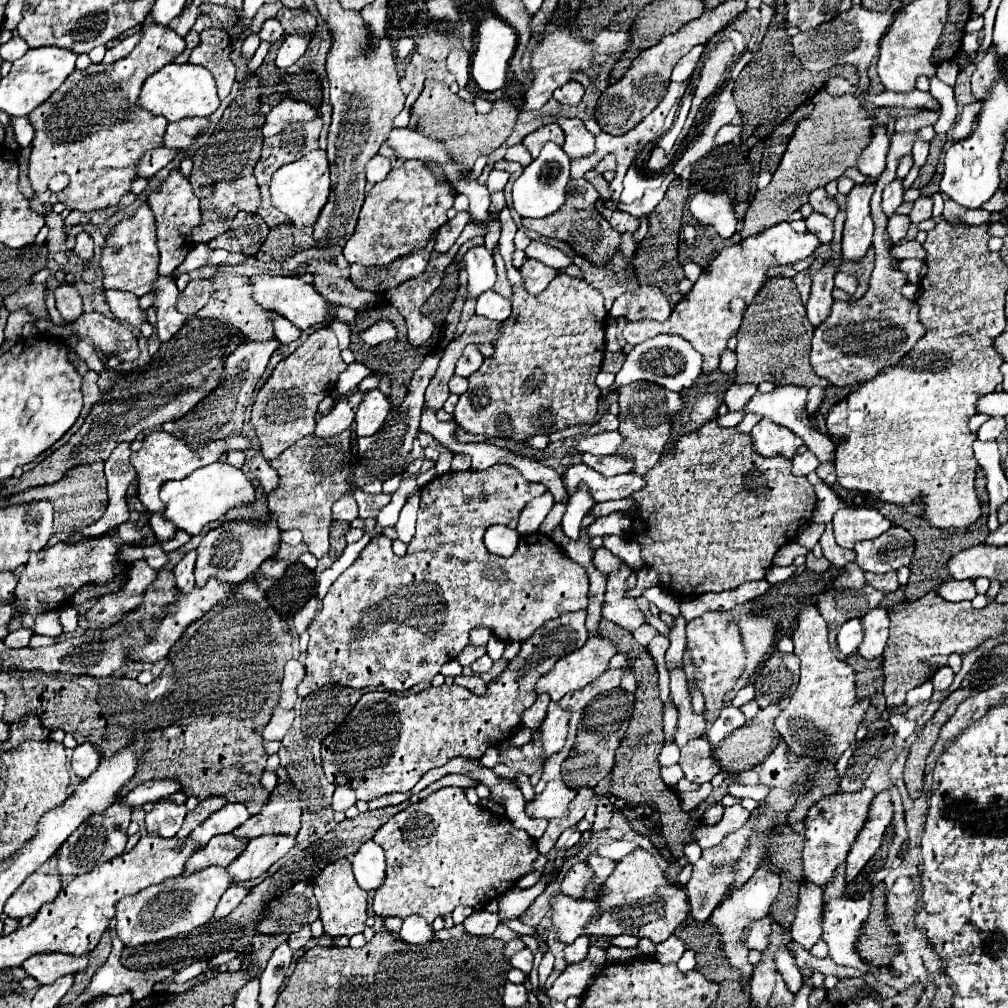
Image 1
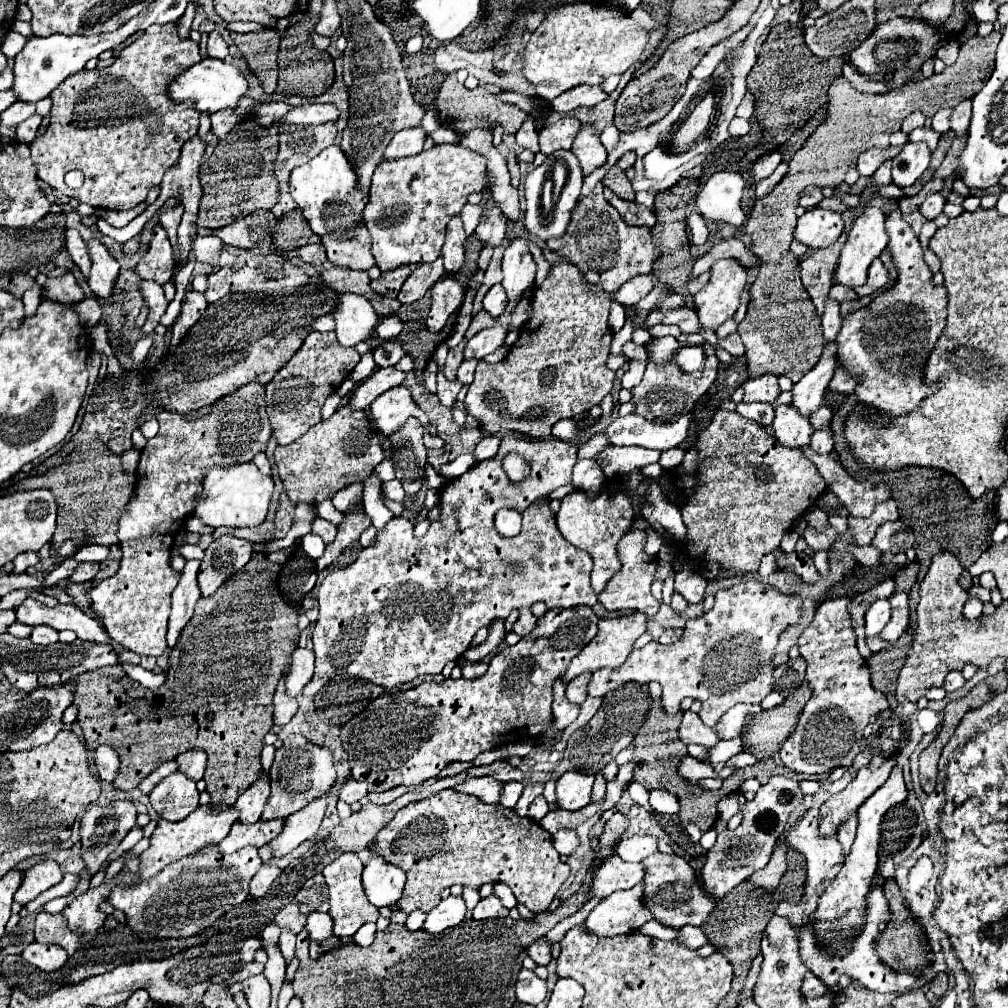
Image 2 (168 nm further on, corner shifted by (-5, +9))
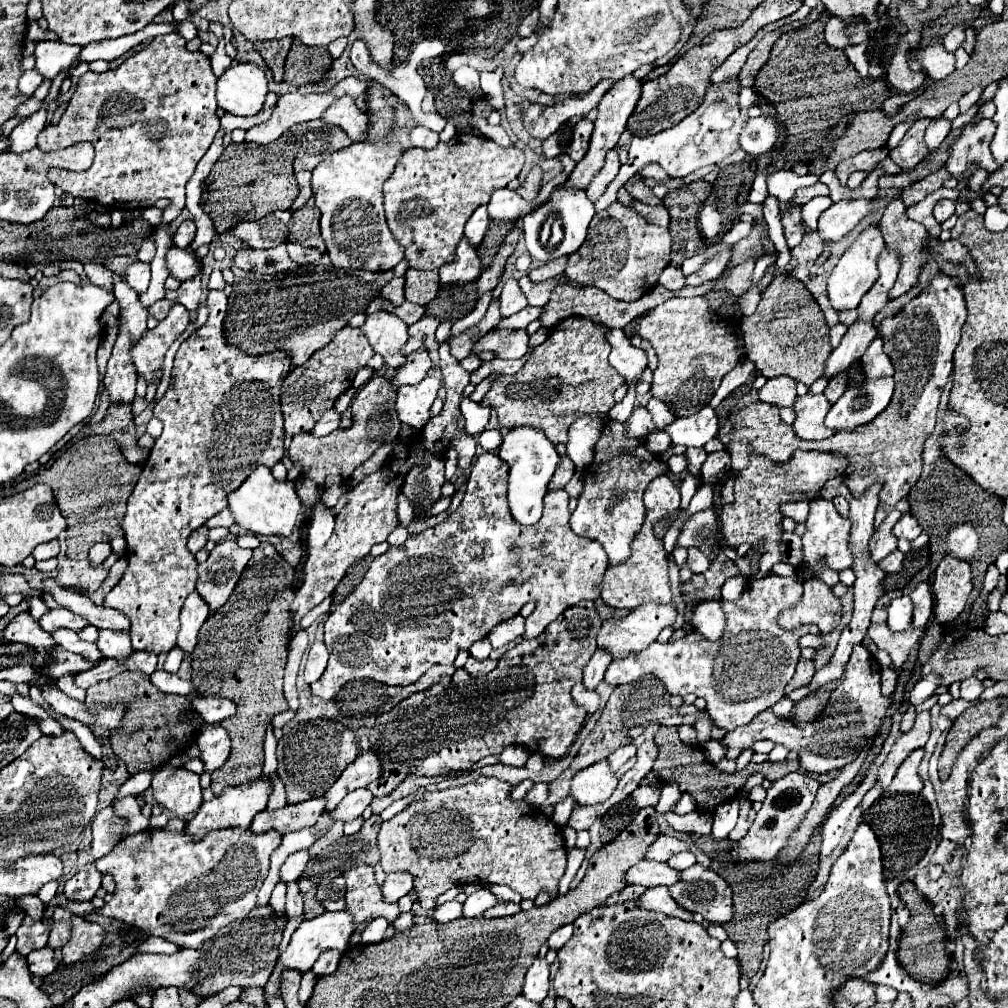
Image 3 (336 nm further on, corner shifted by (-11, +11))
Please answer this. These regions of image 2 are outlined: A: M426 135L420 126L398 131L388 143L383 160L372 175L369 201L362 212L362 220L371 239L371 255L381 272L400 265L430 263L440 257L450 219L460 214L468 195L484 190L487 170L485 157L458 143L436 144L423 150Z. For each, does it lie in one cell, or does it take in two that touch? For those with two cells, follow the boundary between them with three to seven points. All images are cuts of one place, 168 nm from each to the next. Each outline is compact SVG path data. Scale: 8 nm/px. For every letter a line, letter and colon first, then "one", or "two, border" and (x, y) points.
A: two, border (422, 150), (415, 154), (383, 160)

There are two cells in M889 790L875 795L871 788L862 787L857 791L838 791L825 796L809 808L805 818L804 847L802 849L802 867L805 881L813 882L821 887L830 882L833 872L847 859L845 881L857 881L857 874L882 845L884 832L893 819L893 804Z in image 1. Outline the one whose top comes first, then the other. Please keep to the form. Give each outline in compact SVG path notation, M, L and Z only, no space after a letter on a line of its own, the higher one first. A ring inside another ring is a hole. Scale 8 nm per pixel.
M868 787L852 792L838 791L836 794L825 796L809 808L805 818L805 842L802 849L805 881L821 887L830 882L835 868L845 863L857 834L864 827L865 820L868 820L869 808L874 796L876 796L875 792Z
M883 790L873 797L868 820L865 820L865 825L857 834L846 858L846 883L858 880L858 877L855 876L863 870L865 864L871 864L870 859L882 845L884 832L891 825L894 816L893 804L891 804L891 796L889 795L889 790Z

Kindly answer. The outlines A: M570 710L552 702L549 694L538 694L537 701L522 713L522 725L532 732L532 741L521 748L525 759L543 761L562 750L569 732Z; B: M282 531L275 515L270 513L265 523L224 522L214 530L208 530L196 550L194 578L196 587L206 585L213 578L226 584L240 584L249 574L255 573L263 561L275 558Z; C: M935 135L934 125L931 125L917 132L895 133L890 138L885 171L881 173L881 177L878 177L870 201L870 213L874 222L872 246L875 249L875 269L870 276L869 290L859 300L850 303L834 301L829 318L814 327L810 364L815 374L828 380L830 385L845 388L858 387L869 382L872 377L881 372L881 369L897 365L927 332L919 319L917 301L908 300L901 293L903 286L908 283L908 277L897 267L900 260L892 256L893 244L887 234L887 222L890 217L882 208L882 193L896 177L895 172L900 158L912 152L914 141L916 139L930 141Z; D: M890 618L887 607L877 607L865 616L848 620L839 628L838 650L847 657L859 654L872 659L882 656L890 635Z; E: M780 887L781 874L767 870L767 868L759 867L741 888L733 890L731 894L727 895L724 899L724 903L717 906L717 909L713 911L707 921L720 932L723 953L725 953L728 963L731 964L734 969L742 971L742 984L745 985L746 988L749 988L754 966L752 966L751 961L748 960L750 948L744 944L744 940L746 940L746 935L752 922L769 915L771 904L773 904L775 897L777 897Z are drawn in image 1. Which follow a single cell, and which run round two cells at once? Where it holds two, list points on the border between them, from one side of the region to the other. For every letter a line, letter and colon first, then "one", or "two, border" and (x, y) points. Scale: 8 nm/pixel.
A: two, border (551, 700), (548, 703), (545, 717), (538, 730), (538, 736), (533, 738)
B: one
C: one
D: two, border (861, 619), (863, 638), (856, 651), (857, 653)
E: one

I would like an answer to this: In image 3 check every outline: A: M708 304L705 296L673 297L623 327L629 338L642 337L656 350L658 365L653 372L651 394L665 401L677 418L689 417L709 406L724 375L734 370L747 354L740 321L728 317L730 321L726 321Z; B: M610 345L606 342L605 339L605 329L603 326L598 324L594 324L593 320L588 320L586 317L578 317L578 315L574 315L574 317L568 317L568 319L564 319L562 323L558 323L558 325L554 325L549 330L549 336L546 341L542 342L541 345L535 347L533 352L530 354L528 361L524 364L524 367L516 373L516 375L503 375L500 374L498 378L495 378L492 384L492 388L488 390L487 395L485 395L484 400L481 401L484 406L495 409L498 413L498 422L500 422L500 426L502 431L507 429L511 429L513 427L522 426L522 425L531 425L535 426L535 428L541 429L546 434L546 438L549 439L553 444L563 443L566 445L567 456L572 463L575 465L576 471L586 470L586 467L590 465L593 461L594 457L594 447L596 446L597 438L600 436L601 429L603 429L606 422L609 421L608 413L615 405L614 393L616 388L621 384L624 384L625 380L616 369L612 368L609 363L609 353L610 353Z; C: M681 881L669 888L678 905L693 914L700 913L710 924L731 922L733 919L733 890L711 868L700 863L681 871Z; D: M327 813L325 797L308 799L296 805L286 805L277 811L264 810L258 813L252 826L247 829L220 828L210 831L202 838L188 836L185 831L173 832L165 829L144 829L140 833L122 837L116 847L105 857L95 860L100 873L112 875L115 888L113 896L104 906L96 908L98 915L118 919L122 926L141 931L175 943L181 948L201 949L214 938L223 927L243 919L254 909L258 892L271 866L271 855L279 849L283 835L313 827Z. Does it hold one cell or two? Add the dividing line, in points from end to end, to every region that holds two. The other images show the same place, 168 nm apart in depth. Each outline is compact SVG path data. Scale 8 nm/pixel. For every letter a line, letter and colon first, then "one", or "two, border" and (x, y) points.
A: one
B: two, border (607, 416), (600, 417), (593, 414), (583, 414), (580, 416), (569, 427), (566, 444)
C: one
D: two, border (249, 827), (253, 832), (264, 832), (274, 828), (283, 834)

